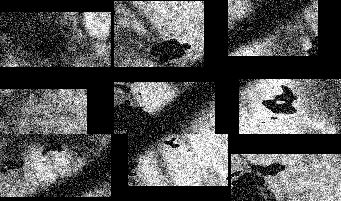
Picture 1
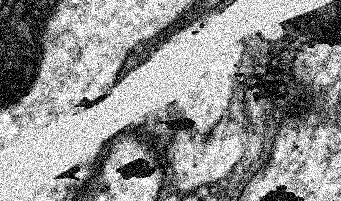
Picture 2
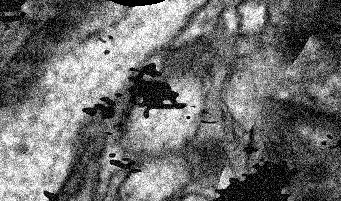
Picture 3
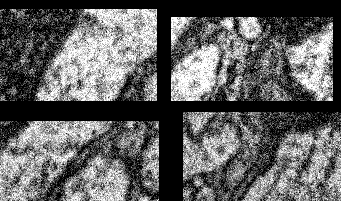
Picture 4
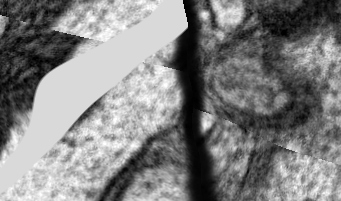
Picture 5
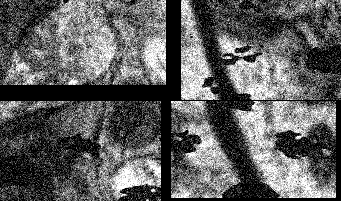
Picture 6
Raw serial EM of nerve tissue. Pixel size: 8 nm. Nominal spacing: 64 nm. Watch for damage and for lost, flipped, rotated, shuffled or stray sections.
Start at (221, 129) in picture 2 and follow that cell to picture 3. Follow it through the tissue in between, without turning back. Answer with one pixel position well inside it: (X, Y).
(157, 180)

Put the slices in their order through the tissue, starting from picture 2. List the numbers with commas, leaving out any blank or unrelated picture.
2, 4, 5, 1, 3, 6

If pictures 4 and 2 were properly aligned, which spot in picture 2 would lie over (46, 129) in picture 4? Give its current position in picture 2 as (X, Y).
(48, 95)

